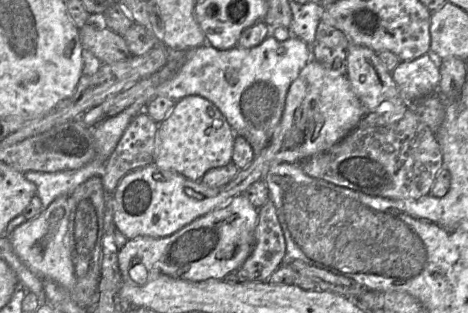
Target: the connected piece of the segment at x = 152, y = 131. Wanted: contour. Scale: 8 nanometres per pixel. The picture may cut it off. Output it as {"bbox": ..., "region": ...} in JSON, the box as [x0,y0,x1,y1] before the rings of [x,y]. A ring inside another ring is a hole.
{"bbox":[101,111,158,195],"region":[[[146,111],[130,121],[105,164],[101,179],[106,193],[113,195],[124,176],[153,163],[158,125]]]}

